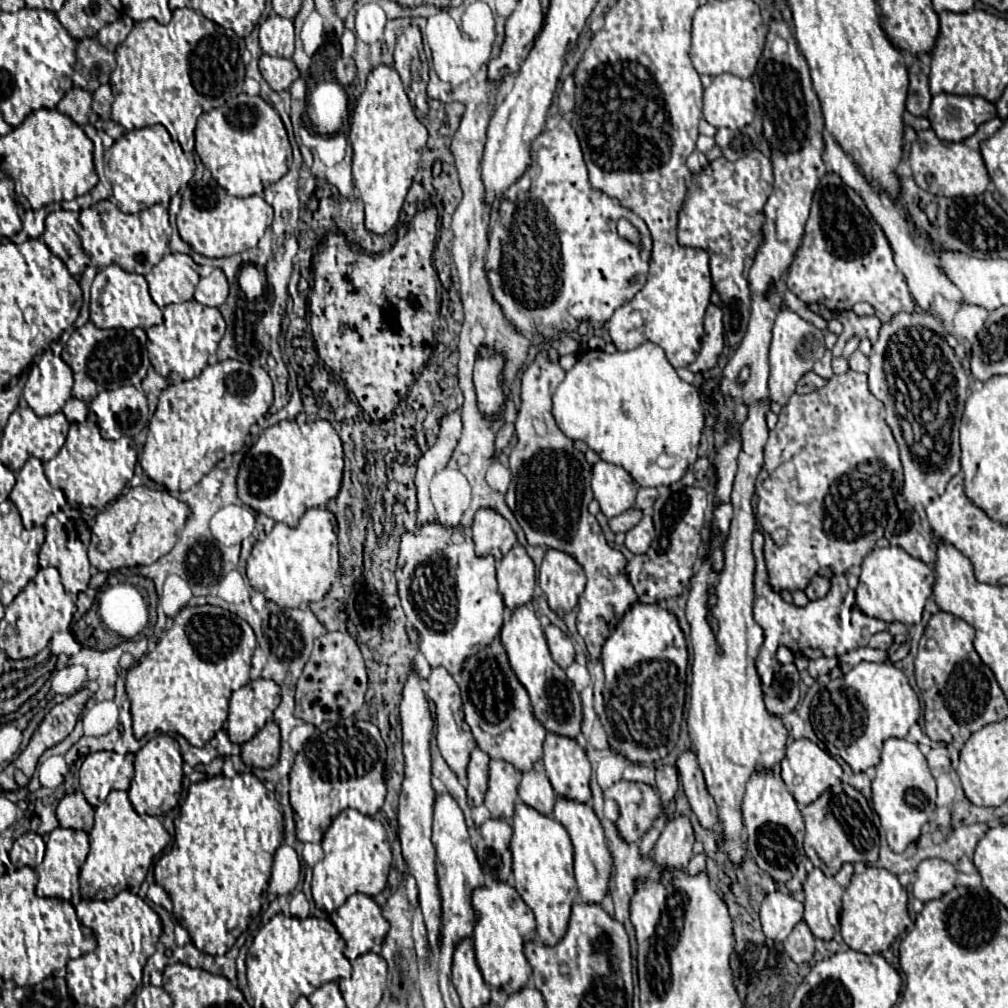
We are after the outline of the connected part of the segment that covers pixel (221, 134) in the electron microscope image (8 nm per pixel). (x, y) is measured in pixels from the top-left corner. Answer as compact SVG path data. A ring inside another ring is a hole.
M239 94L233 108L225 104L201 114L194 135L195 150L201 162L231 196L247 198L263 194L263 188L281 180L293 162L287 130L275 108L261 96Z

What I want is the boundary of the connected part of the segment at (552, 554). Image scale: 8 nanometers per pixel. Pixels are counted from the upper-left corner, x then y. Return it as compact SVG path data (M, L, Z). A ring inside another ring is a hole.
M549 548L539 568L539 586L551 610L567 614L577 606L577 598L585 588L585 574L571 554Z

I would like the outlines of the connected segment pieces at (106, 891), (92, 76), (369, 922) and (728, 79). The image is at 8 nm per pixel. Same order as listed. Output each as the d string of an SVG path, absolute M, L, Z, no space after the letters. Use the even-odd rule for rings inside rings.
M111 790L103 806L95 810L95 824L93 824L93 830L89 832L89 840L91 840L91 850L85 864L81 866L81 876L79 876L81 894L87 900L109 900L117 896L121 890L135 890L141 886L151 862L171 841L171 836L156 816L137 814L129 802L127 792Z
M95 38L79 40L77 44L77 64L73 74L73 84L95 92L99 86L109 84L109 76L115 68L115 56L103 48Z
M353 894L337 908L335 928L345 940L345 956L353 962L357 956L379 946L389 930L389 922L381 916L381 908L371 896Z
M719 74L703 94L703 118L715 128L741 128L753 122L755 88L751 80Z

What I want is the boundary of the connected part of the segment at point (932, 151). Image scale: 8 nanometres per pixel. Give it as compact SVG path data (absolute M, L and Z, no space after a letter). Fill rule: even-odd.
M993 118L985 124L979 126L979 130L957 144L945 144L943 140L937 138L933 130L921 130L917 132L917 140L911 146L911 168L913 168L913 178L919 188L929 190L935 196L979 196L987 190L989 186L989 174L985 168L985 162L979 154L979 144L995 134L1003 122L999 118Z

